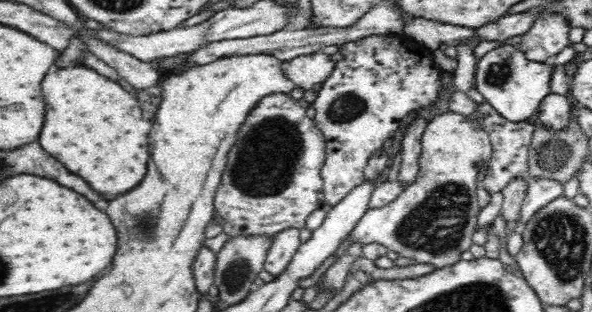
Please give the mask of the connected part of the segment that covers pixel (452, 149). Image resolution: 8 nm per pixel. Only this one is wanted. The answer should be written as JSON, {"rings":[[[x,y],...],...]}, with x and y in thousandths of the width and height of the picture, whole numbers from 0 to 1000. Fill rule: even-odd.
{"rings":[[[755,359],[755,365],[745,365],[745,372],[735,372],[728,391],[721,391],[718,423],[713,429],[711,446],[711,494],[708,506],[708,551],[704,554],[703,574],[698,590],[693,590],[671,635],[666,635],[660,647],[649,654],[647,660],[637,667],[623,663],[598,718],[598,728],[586,747],[586,756],[566,792],[561,817],[566,827],[579,821],[596,782],[623,782],[637,779],[650,785],[655,801],[667,804],[674,811],[674,821],[694,821],[708,843],[728,843],[738,849],[738,859],[745,859],[765,843],[770,843],[779,830],[779,814],[784,804],[792,801],[794,788],[799,782],[797,750],[802,744],[802,724],[806,724],[806,692],[809,686],[809,641],[806,638],[806,609],[809,606],[809,590],[806,587],[806,571],[813,538],[826,519],[831,497],[831,455],[828,452],[828,436],[824,423],[809,401],[796,372],[782,372],[780,365],[769,365],[769,359]]]}

